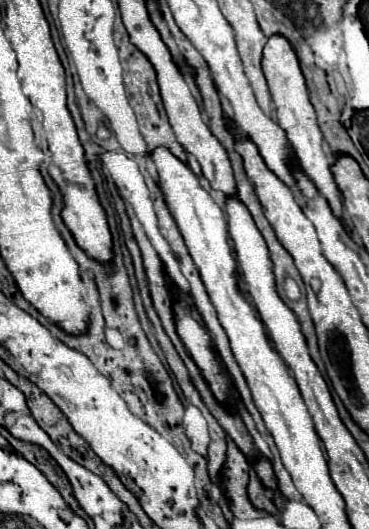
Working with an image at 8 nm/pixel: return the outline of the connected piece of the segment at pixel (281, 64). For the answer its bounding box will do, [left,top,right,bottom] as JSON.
[263,35,351,233]

